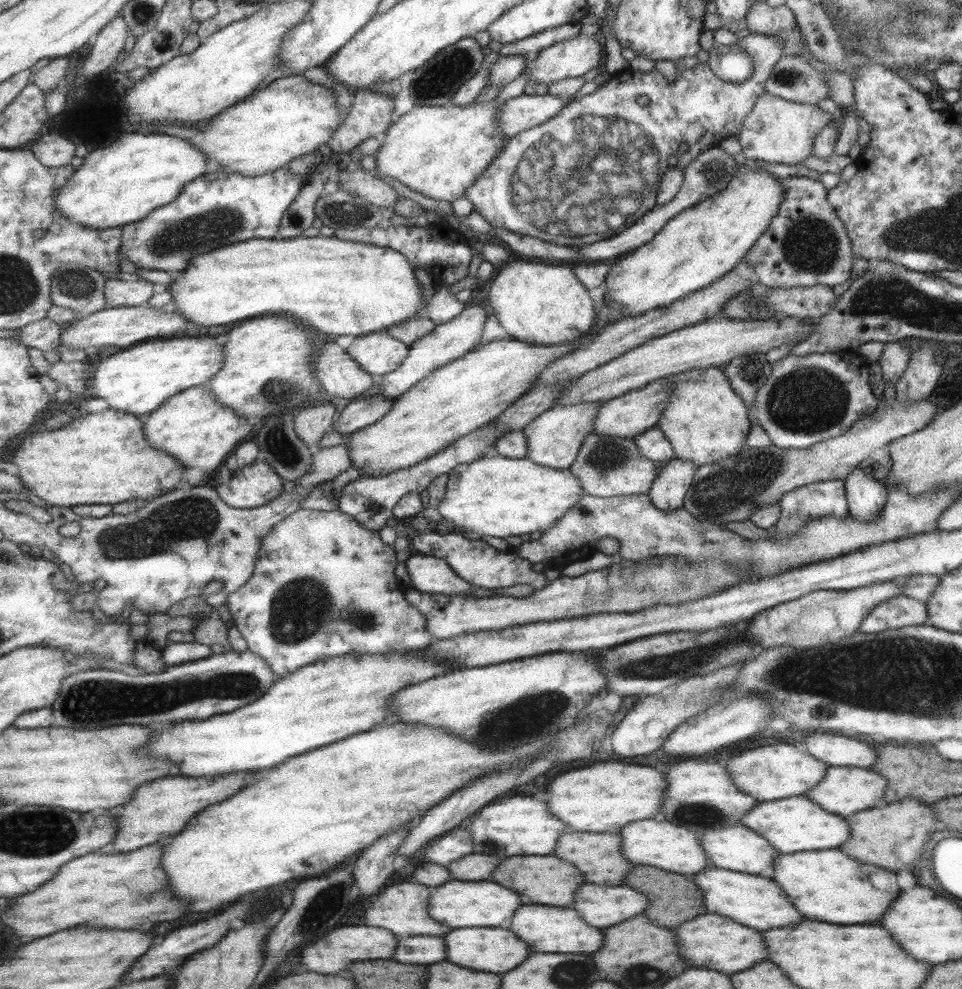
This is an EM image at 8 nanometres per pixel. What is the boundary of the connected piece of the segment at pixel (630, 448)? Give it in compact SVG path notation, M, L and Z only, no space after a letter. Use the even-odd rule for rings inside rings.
M592 432L587 436L584 448L580 451L572 470L580 478L585 494L611 498L612 496L648 494L661 466L660 462L654 462L640 452L634 438L602 436Z

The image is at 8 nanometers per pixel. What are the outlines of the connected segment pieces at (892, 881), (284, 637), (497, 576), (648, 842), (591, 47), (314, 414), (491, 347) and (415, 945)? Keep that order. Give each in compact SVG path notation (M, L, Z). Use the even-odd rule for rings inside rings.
M840 850L780 854L774 863L772 880L784 890L802 916L830 924L868 924L880 920L900 892L894 872L856 864L856 860L844 856Z
M306 508L296 512L293 516L288 516L286 520L280 522L274 530L271 530L271 534L264 539L264 544L262 551L260 552L260 559L258 560L258 566L255 572L255 575L252 577L252 580L246 584L246 586L240 588L240 590L232 593L230 597L228 609L232 612L233 618L235 619L236 626L242 632L242 635L246 638L249 644L249 650L256 652L256 654L260 654L262 658L266 658L268 660L268 664L270 664L270 668L276 672L278 677L287 677L292 674L292 672L296 672L296 670L300 670L300 668L307 667L308 665L324 661L326 659L332 659L336 656L346 656L348 654L394 654L394 652L402 653L402 652L410 652L410 650L424 650L424 648L429 648L432 643L436 641L436 638L432 637L432 631L429 628L429 616L424 613L424 611L420 610L415 604L412 604L412 601L408 600L407 597L407 586L404 585L400 578L398 578L398 574L396 574L396 568L398 568L398 564L400 564L400 560L398 560L398 552L396 552L395 546L390 546L390 544L386 544L384 540L382 540L382 534L380 531L369 529L364 527L354 516L343 512L340 508L338 510L334 510L333 512L322 512L322 510L306 510Z
M432 531L418 535L411 540L411 544L416 552L448 560L456 572L470 583L474 583L474 586L497 589L510 588L516 584L530 584L536 589L542 590L542 588L550 586L552 582L548 580L544 570L536 572L534 563L527 558L523 558L513 551L498 550L496 546L488 544L486 540L470 540L464 534L456 534L452 531L448 534L440 534Z
M654 818L650 820L638 820L638 822L628 824L628 828L620 829L624 856L634 865L648 865L661 868L676 874L695 876L700 871L712 867L702 842L698 842L698 834L689 828L680 828L672 822L656 822Z
M579 34L542 50L534 60L528 60L525 73L530 75L529 82L552 85L566 78L587 75L588 70L602 62L602 58L602 44L596 42L596 38Z
M336 400L310 404L300 409L296 418L296 429L308 445L317 449L324 436L335 426L338 416Z
M604 296L603 302L608 307L608 313L596 311L596 321L590 334L580 340L546 346L522 342L508 334L504 339L496 339L433 372L412 390L398 397L390 414L376 424L351 434L350 452L354 467L361 476L370 477L412 468L450 448L478 428L495 422L534 388L534 383L550 363L589 343L602 331L602 327L606 328L606 325L624 317L624 308L620 304L614 304Z
M412 936L400 940L396 960L406 964L436 964L448 960L446 950L446 940L440 936Z

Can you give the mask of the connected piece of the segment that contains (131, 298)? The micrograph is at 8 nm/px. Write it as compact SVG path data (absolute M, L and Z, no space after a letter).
M130 277L110 278L107 288L108 306L148 306L156 294L155 289L155 284L145 279L132 281Z

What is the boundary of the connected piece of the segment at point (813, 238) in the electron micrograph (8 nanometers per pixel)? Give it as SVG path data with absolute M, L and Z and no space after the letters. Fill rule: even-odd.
M799 173L780 180L784 196L778 213L768 229L749 250L746 275L770 289L812 287L824 285L834 287L852 278L852 241L838 217L836 209L828 201L828 189L821 182L808 180Z

